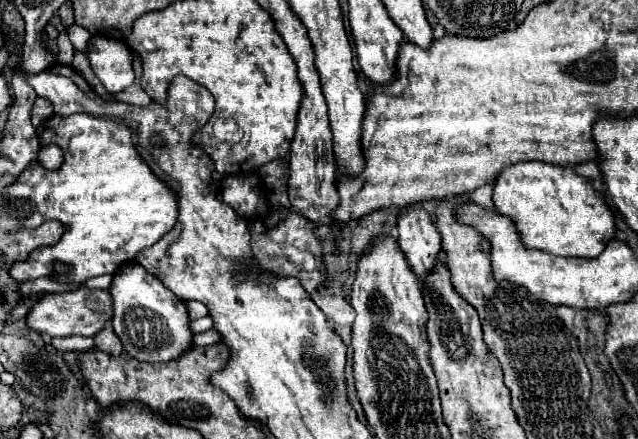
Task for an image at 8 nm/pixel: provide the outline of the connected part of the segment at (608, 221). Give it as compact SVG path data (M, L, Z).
M524 161L508 165L496 179L492 195L496 211L514 221L522 243L530 249L562 257L598 257L614 237L614 217L604 199L570 167Z

